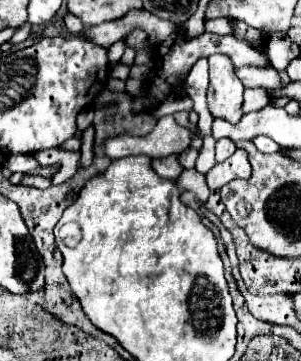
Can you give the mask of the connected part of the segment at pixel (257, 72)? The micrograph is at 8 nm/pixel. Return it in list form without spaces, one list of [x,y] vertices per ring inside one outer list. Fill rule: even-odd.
[[[241,67],[237,69],[237,77],[245,87],[261,87],[261,89],[277,89],[279,75],[275,69],[259,69],[259,67]]]

